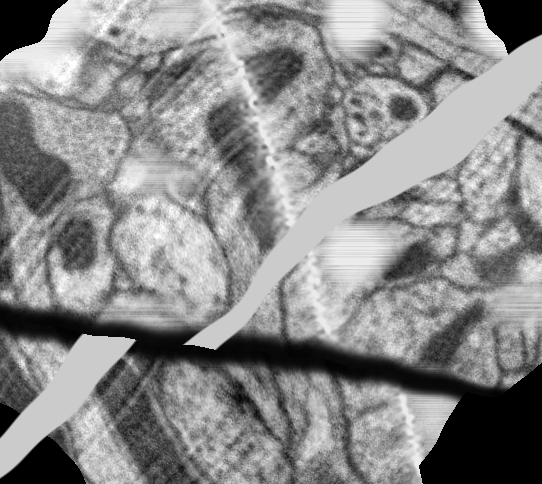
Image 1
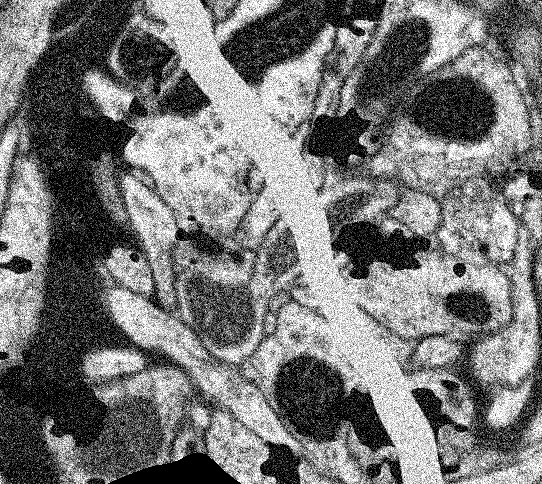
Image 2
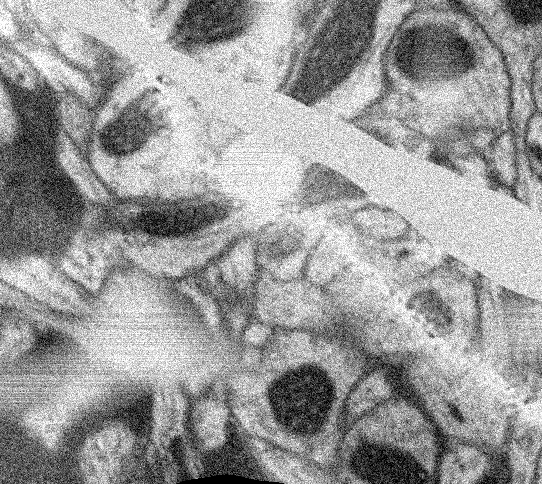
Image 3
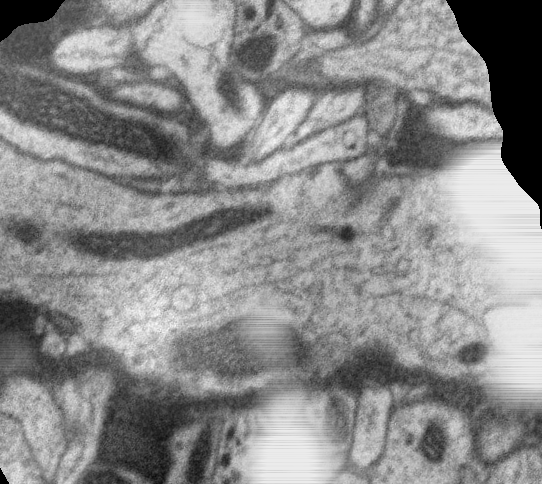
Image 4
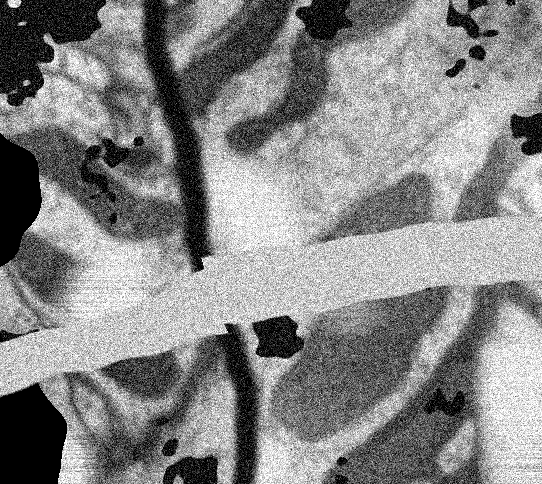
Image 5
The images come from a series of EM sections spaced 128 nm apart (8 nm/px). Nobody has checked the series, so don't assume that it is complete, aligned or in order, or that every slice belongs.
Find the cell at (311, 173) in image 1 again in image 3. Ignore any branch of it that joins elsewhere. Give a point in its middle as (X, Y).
(377, 224)

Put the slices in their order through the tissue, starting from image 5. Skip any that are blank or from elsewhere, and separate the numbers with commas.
5, 4, 3, 2, 1

